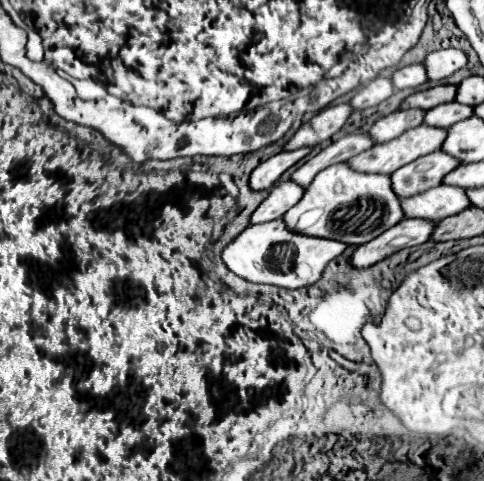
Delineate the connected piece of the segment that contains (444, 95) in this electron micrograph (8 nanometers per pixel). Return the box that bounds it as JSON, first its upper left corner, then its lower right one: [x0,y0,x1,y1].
[400,84,456,110]

